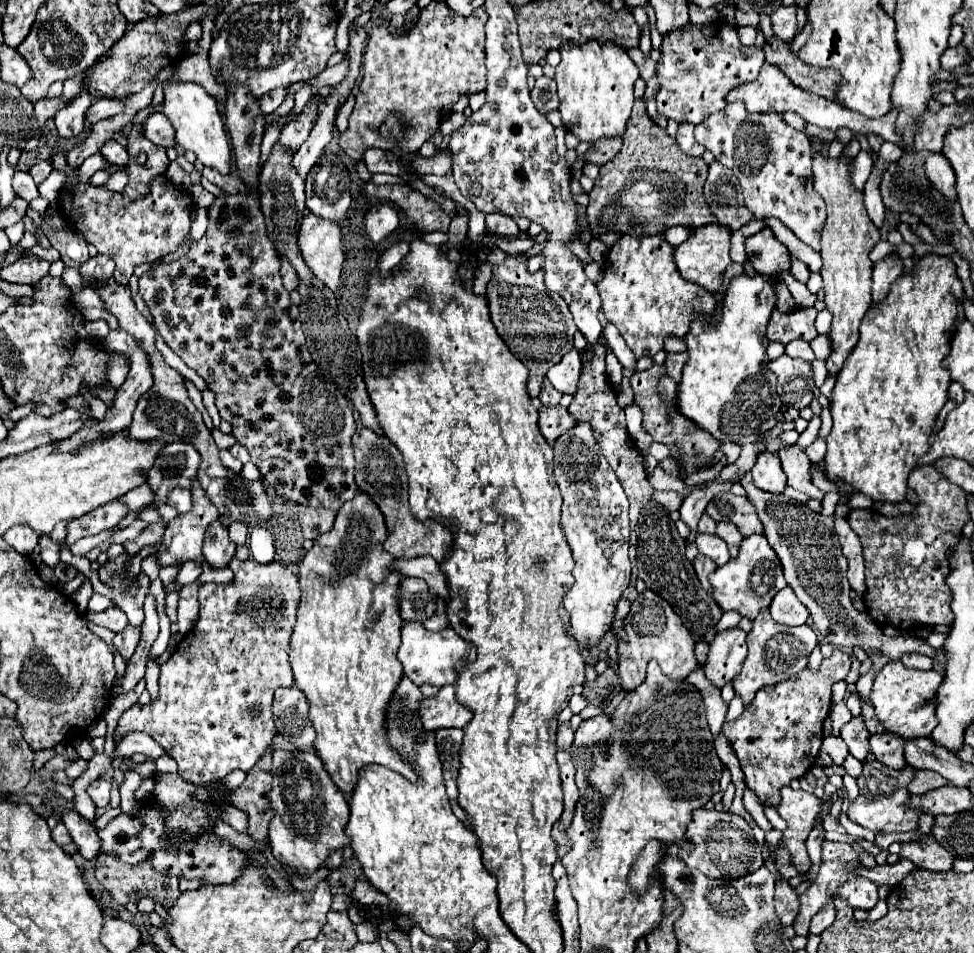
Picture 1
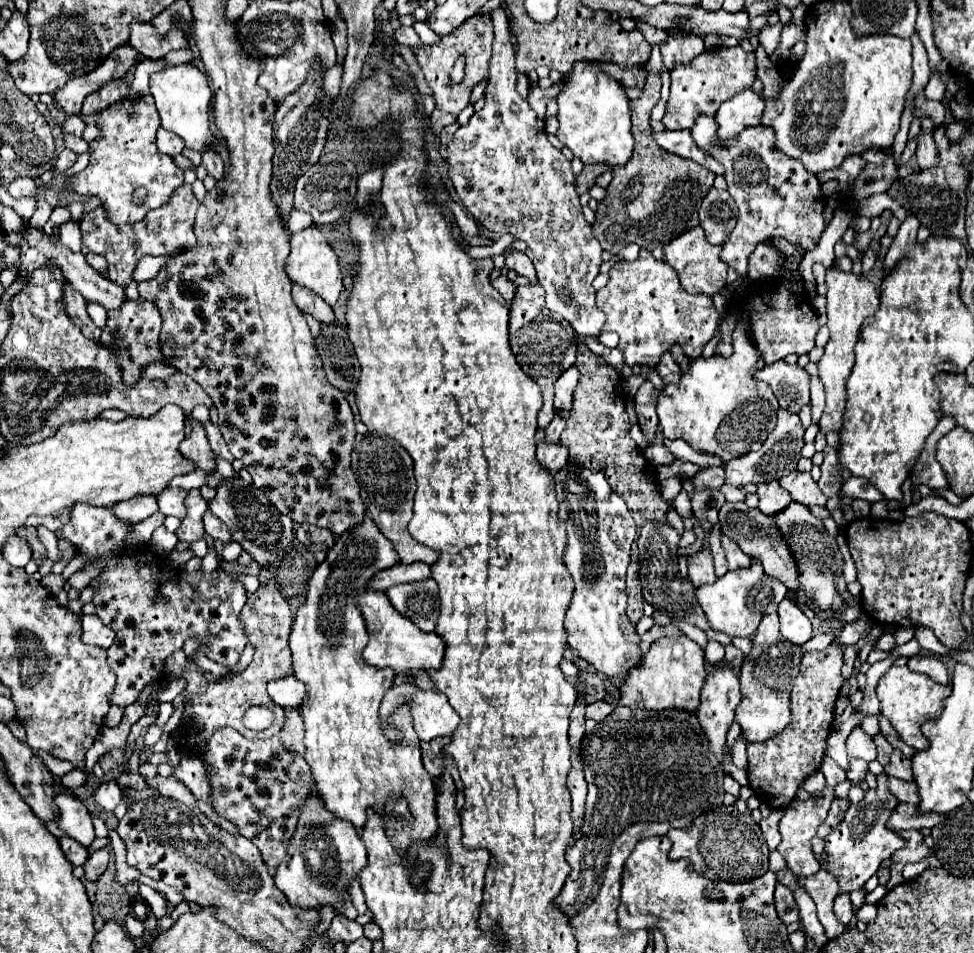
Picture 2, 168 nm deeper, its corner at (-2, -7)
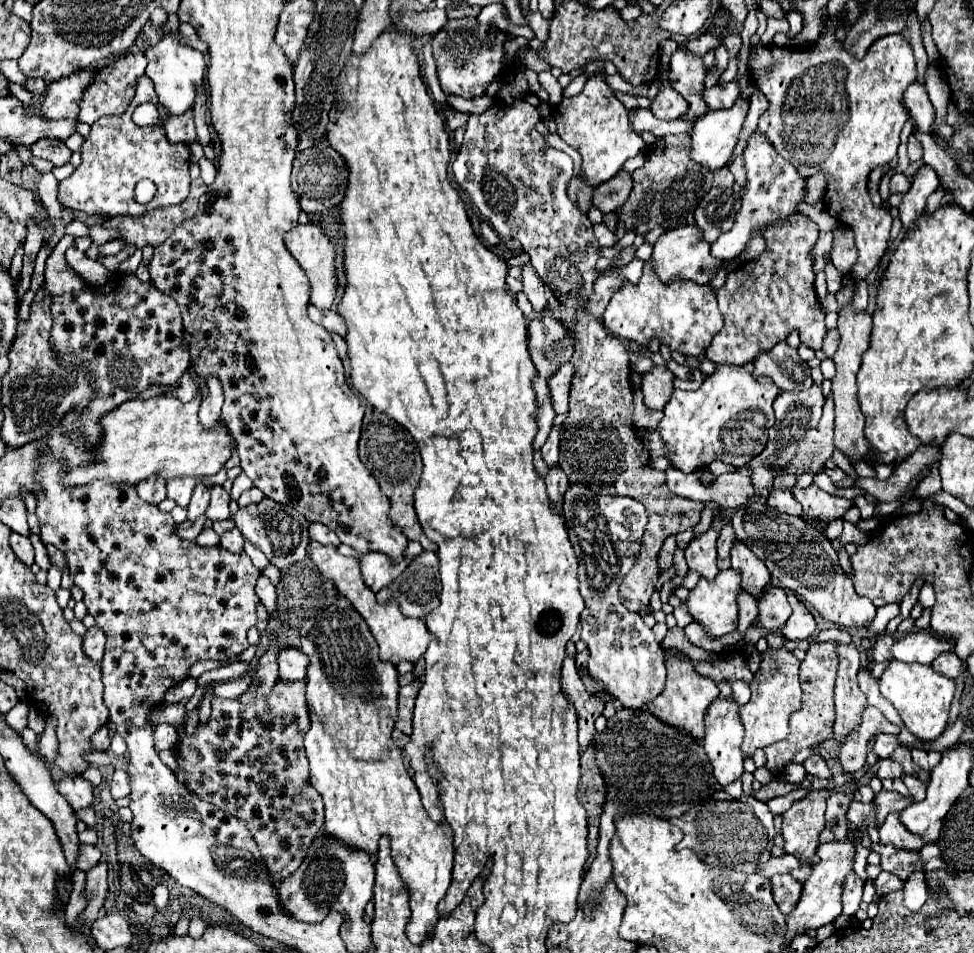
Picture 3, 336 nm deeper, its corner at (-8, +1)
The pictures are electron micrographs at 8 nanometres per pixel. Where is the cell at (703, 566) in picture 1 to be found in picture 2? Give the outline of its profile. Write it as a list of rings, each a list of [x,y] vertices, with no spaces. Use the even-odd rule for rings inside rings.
[[[700,549],[698,553],[688,557],[688,577],[696,587],[716,581],[712,555],[710,555],[708,549]]]

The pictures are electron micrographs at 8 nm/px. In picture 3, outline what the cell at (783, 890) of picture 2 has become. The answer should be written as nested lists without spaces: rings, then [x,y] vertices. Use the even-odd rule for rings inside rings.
[[[784,873],[784,875],[774,875],[770,879],[770,885],[772,885],[772,895],[774,895],[778,909],[784,915],[788,915],[794,909],[794,905],[798,903],[798,897],[802,893],[802,883],[794,881],[794,877]]]

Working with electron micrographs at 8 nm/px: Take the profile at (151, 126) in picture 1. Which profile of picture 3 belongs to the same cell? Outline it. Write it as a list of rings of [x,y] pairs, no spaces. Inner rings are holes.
[[[192,111],[190,113],[182,113],[182,117],[168,117],[164,123],[166,129],[166,137],[172,143],[194,143],[196,141],[196,129],[194,129],[194,121],[192,121]]]

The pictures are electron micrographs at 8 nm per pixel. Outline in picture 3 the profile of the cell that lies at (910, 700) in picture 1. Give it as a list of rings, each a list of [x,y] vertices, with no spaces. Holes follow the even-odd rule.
[[[890,661],[888,669],[880,677],[880,693],[896,707],[900,713],[904,727],[924,741],[934,741],[942,735],[942,731],[948,725],[948,713],[950,703],[954,699],[956,683],[940,673],[936,673],[930,665],[918,665],[918,663],[902,663],[902,661]]]

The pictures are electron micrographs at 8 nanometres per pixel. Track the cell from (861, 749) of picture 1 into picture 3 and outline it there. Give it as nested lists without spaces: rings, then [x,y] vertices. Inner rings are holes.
[[[880,733],[878,739],[876,739],[876,745],[874,745],[874,751],[878,753],[878,757],[886,759],[886,757],[892,755],[892,751],[896,747],[900,747],[900,741],[898,741],[896,735],[884,735],[884,733]]]

